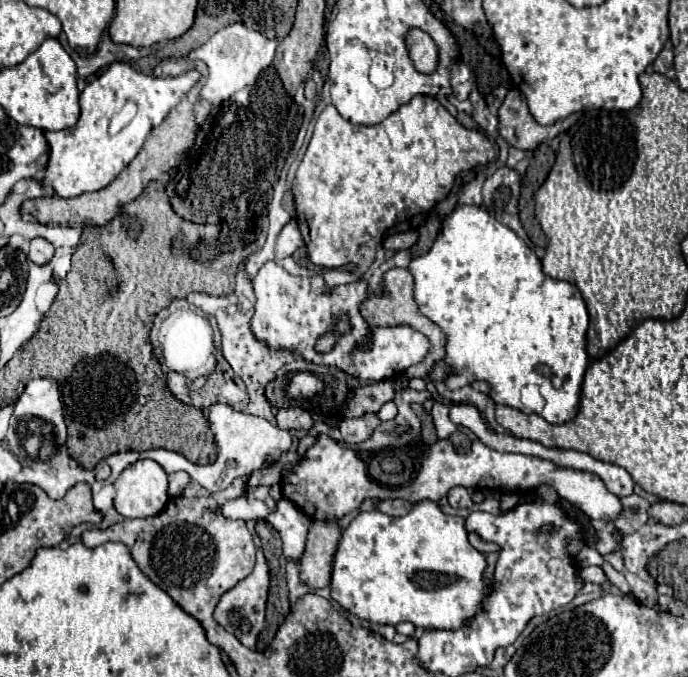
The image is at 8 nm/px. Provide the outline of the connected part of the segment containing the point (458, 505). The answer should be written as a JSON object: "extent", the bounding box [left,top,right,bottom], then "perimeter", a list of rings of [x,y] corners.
{"extent":[448,487,474,509],"perimeter":[[[452,487],[450,493],[448,493],[448,503],[454,509],[466,509],[466,507],[472,507],[474,505],[466,487]]]}

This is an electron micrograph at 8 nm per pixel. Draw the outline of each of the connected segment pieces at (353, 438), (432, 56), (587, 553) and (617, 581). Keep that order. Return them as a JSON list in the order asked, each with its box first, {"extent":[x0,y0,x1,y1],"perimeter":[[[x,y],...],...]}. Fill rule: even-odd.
[{"extent":[340,413,382,445],"perimeter":[[[366,413],[362,417],[356,417],[356,419],[344,419],[340,423],[340,433],[342,433],[342,439],[348,443],[348,445],[358,445],[366,439],[372,437],[374,429],[380,425],[382,421],[378,419],[376,413]]]},{"extent":[406,27,438,73],"perimeter":[[[412,27],[406,35],[406,49],[414,63],[414,67],[422,73],[432,73],[438,63],[438,49],[436,43],[430,39],[428,33],[422,29]]]},{"extent":[576,547,606,567],"perimeter":[[[584,547],[584,549],[578,553],[576,561],[578,561],[578,565],[582,565],[582,567],[588,567],[588,565],[600,565],[600,567],[606,567],[604,557],[602,557],[594,547]]]},{"extent":[606,569,632,595],"perimeter":[[[606,569],[606,575],[608,575],[610,583],[616,585],[624,595],[632,595],[632,589],[630,589],[630,585],[626,583],[626,577],[624,577],[622,573],[618,573],[618,571],[608,571],[608,569]]]}]

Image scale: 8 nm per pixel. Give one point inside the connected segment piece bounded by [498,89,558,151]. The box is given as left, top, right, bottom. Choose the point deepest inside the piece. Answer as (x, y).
(516, 125)

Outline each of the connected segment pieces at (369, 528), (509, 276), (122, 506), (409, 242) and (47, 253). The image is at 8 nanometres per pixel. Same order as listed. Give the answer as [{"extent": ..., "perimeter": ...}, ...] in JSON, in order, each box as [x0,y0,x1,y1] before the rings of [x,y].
[{"extent":[332,501,490,629],"perimeter":[[[418,501],[404,517],[390,517],[380,511],[358,513],[342,533],[332,567],[332,599],[346,611],[380,625],[398,625],[410,621],[422,629],[462,629],[480,609],[490,585],[484,581],[486,557],[468,541],[464,517],[444,519],[442,509],[430,501]]]},{"extent":[408,207,590,423],"perimeter":[[[458,207],[444,219],[432,249],[422,257],[412,259],[408,271],[414,275],[414,299],[420,313],[434,321],[446,335],[444,361],[454,369],[444,381],[450,391],[474,381],[486,381],[492,387],[492,401],[528,413],[520,401],[520,389],[526,383],[536,383],[546,399],[540,413],[546,421],[568,423],[576,417],[584,371],[590,361],[586,353],[586,303],[576,285],[558,283],[548,277],[532,247],[528,247],[510,227],[502,225],[482,207]]]},{"extent":[114,459,168,517],"perimeter":[[[152,459],[126,467],[114,481],[114,507],[124,517],[152,517],[168,503],[168,475]]]},{"extent":[384,231,418,251],"perimeter":[[[406,231],[406,233],[396,233],[392,237],[388,237],[384,241],[384,249],[392,249],[392,251],[402,251],[402,249],[410,249],[418,239],[416,231]]]},{"extent":[28,237,54,265],"perimeter":[[[36,237],[30,241],[30,247],[28,247],[28,257],[36,263],[36,265],[44,265],[52,259],[54,255],[54,247],[50,241],[42,239],[42,237]]]}]

